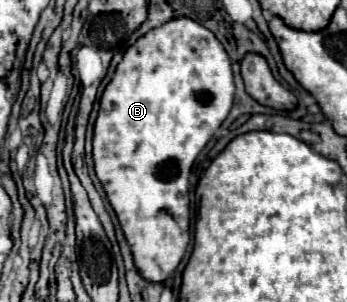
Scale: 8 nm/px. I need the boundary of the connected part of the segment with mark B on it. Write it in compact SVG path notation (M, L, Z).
M186 16L172 18L140 36L124 52L100 98L92 136L94 170L132 246L136 266L152 282L166 282L186 252L190 240L188 176L200 150L226 120L232 100L232 62L224 46L208 28Z

